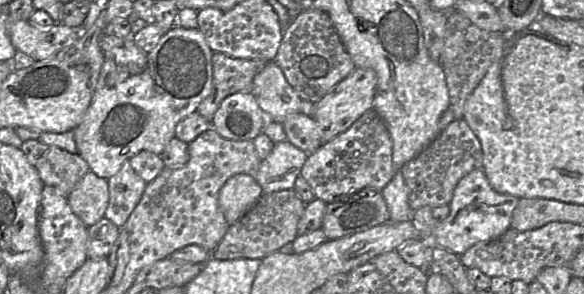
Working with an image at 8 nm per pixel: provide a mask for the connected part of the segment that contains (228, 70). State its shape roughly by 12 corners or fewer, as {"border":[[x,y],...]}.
{"border":[[214,51],[212,91],[198,106],[211,123],[222,101],[250,90],[267,63]]}

